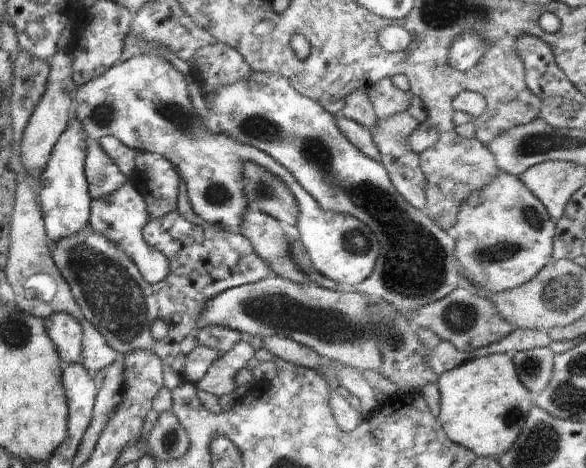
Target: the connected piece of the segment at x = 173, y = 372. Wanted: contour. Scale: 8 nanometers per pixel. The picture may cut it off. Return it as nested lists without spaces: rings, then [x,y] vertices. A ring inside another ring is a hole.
[[[177,210],[167,215],[165,221],[159,219],[146,223],[143,232],[146,244],[149,244],[150,248],[164,253],[171,266],[170,274],[156,284],[146,282],[124,249],[114,241],[107,239],[107,236],[96,232],[89,224],[70,236],[50,242],[51,255],[60,274],[69,284],[83,316],[94,328],[98,329],[110,348],[123,356],[138,349],[158,355],[162,360],[162,386],[172,390],[186,380],[184,376],[185,354],[181,352],[181,342],[191,334],[191,330],[197,325],[205,302],[219,292],[248,283],[252,284],[264,278],[274,277],[276,274],[272,272],[270,265],[260,259],[257,252],[254,252],[253,244],[245,236],[234,233],[232,230],[226,230],[222,226],[194,224],[185,219]],[[155,320],[164,320],[169,326],[168,336],[162,341],[154,339],[150,333],[150,328]]]

